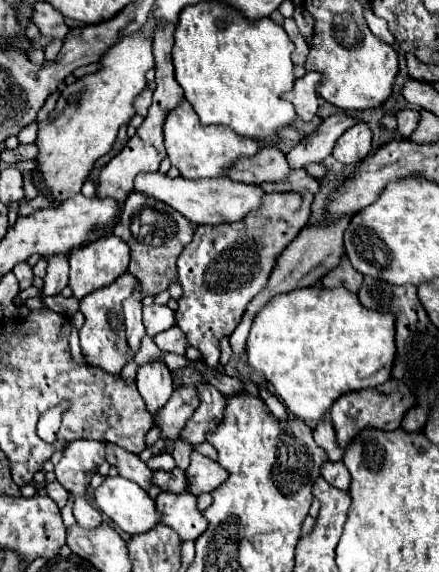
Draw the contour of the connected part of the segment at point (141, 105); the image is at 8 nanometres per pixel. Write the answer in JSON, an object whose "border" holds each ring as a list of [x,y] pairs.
{"border":[[[143,89],[143,93],[139,93],[139,97],[135,99],[135,109],[139,115],[147,115],[149,107],[151,107],[151,97],[153,97],[153,89]]]}

